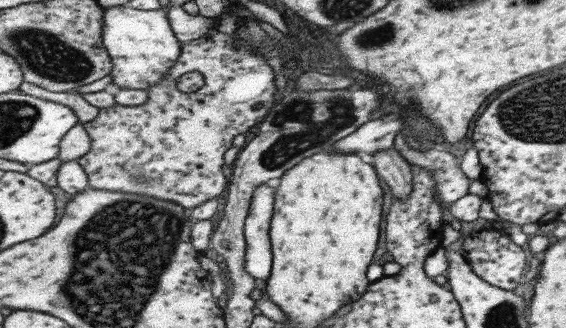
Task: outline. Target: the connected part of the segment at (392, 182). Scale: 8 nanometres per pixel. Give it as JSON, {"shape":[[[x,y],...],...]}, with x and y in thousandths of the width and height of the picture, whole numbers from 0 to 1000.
{"shape":[[[698,454],[687,460],[670,460],[663,466],[663,491],[666,491],[666,521],[670,534],[684,552],[693,601],[696,607],[723,607],[726,588],[733,582],[733,561],[730,561],[730,521],[726,521],[726,500],[719,497]]]}

